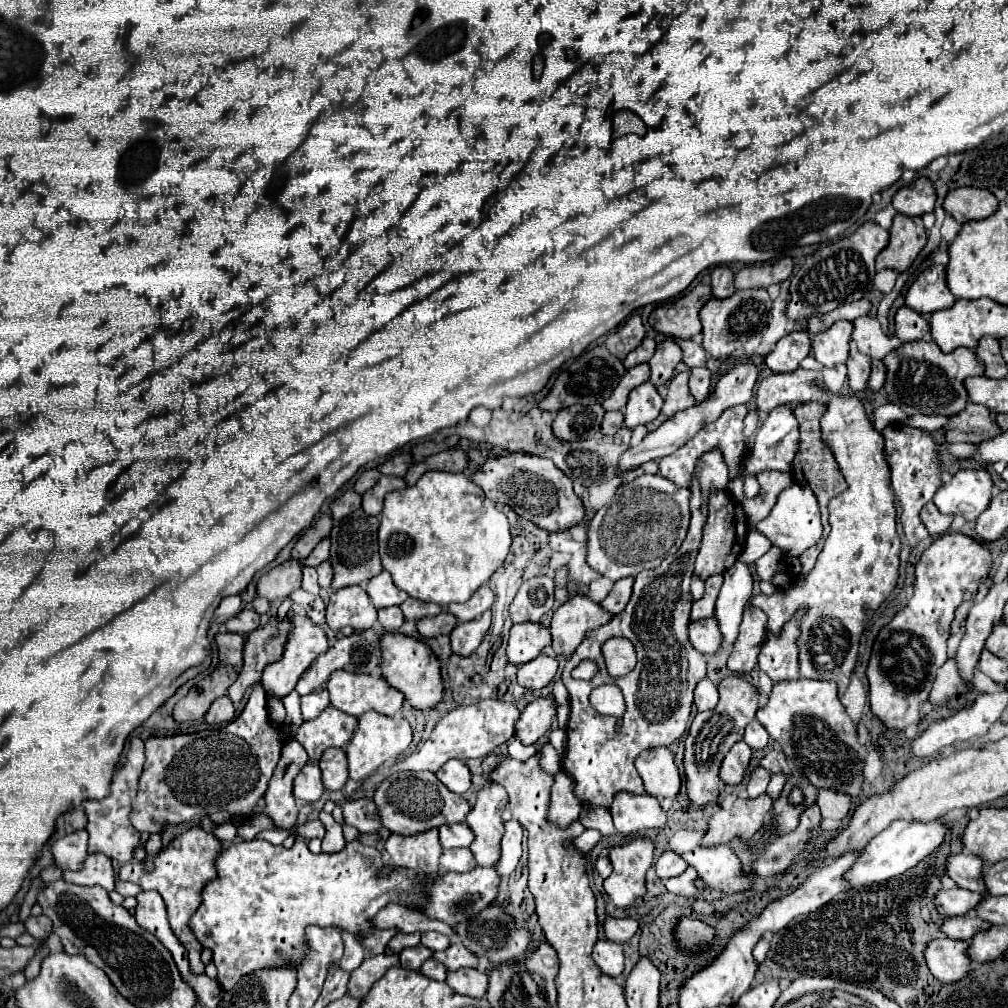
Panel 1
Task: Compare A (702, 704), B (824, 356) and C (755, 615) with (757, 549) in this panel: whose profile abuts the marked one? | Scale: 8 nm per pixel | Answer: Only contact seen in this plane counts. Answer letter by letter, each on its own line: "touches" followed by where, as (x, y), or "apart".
A: apart
B: apart
C: apart

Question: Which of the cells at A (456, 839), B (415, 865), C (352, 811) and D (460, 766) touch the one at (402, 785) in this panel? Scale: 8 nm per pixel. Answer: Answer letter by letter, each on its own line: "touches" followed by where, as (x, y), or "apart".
A: touches (451, 823)
B: touches (414, 833)
C: touches (376, 811)
D: touches (446, 786)

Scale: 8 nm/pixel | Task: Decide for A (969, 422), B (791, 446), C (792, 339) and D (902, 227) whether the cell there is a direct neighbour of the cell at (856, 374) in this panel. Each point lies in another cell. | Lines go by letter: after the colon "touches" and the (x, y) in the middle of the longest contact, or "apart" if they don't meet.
A: apart
B: apart
C: apart
D: apart

